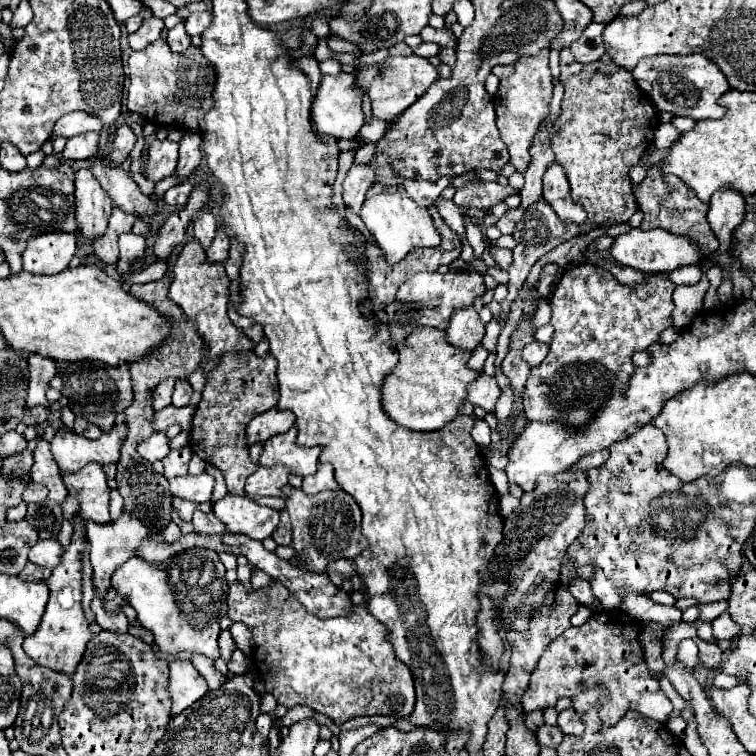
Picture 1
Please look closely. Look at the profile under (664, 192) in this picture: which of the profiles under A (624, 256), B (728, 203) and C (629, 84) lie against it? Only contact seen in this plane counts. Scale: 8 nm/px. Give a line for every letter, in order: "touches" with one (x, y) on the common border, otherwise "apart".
A: touches (676, 235)
B: touches (711, 228)
C: touches (635, 198)

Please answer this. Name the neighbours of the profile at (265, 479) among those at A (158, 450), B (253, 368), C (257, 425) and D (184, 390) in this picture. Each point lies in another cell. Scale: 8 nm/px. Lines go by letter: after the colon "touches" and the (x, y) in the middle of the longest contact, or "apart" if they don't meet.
A: apart
B: touches (248, 477)
C: apart
D: apart

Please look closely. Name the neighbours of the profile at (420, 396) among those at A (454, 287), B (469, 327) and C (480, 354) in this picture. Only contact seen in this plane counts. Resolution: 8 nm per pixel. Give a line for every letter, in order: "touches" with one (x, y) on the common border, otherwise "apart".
A: touches (417, 328)
B: touches (454, 345)
C: touches (468, 366)

